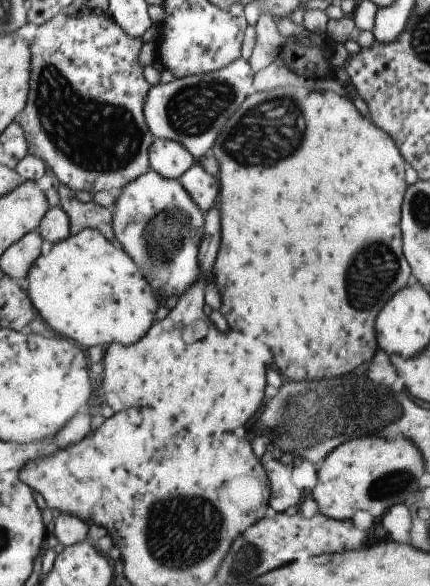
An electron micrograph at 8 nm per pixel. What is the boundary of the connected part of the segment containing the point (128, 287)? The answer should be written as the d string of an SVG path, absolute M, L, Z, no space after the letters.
M83 228L80 233L72 233L68 239L52 244L50 251L46 255L40 255L32 265L25 286L31 303L35 304L39 316L47 322L49 330L69 339L76 339L81 347L88 349L94 345L105 349L114 343L138 343L157 322L156 313L164 300L144 279L138 265L123 247L112 243L93 228Z

